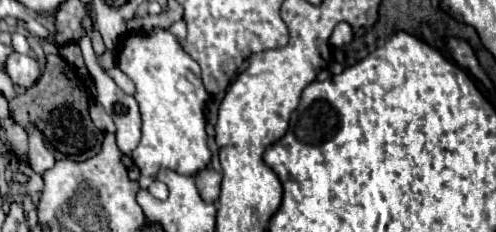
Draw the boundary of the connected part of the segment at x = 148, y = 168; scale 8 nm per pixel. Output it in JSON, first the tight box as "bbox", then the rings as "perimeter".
{"bbox":[118,28,212,176],"perimeter":[[[162,28],[150,34],[132,34],[120,46],[118,68],[136,84],[136,100],[142,112],[142,140],[132,152],[134,164],[142,176],[156,176],[162,168],[196,176],[212,158],[206,146],[204,114],[210,95],[198,76],[200,66],[184,52],[176,36]]]}

